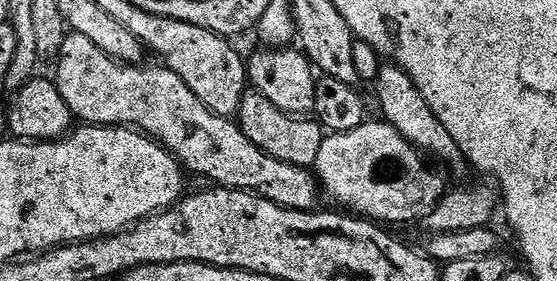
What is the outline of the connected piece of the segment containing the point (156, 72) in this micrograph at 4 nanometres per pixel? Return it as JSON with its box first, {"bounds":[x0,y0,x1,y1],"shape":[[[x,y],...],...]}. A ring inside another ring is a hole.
{"bounds":[54,33,322,211],"shape":[[[75,33],[66,37],[58,56],[59,63],[54,82],[77,120],[102,127],[137,128],[163,143],[190,171],[192,169],[213,179],[216,187],[226,187],[230,191],[249,191],[251,195],[262,197],[290,211],[314,211],[321,206],[322,188],[309,168],[278,161],[258,149],[258,145],[250,142],[244,136],[243,130],[239,126],[234,127],[229,118],[215,115],[213,111],[206,109],[206,105],[202,105],[202,101],[198,101],[198,97],[190,93],[190,85],[186,85],[182,77],[178,77],[167,67],[129,65],[118,59],[111,59],[106,53],[102,53],[102,49],[98,49],[98,45],[94,45],[94,41]]]}

